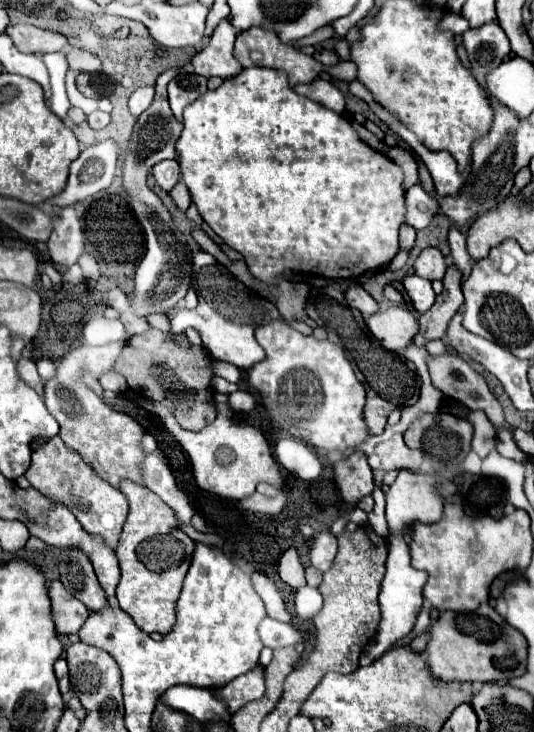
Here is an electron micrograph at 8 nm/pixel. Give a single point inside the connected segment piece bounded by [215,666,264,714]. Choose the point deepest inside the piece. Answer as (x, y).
(250, 686)

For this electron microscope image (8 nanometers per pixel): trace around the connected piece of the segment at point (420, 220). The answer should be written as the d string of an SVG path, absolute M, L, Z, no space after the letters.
M412 186L410 190L406 190L406 224L422 230L432 222L432 211L438 211L435 198L428 196L420 186Z

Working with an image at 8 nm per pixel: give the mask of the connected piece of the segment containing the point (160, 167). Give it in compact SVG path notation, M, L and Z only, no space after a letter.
M162 160L162 162L154 164L152 174L156 178L156 184L164 192L170 192L176 186L176 182L180 180L180 168L178 168L176 160Z

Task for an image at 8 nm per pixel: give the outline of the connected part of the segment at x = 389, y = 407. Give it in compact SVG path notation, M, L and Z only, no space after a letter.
M372 390L368 392L366 406L364 406L364 418L366 418L366 424L370 428L370 434L384 432L386 418L392 410L396 410L396 404L382 398L378 392L372 392Z

